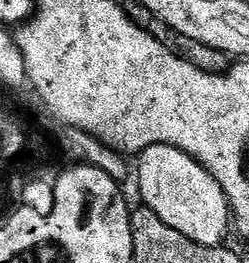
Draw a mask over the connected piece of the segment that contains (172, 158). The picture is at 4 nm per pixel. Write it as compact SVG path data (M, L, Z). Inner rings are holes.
M153 145L140 151L139 162L139 195L142 206L147 207L169 229L177 229L177 233L185 233L189 241L197 241L197 245L217 247L233 227L231 206L217 181L203 168L197 160L181 153L181 149L173 149L169 145Z

